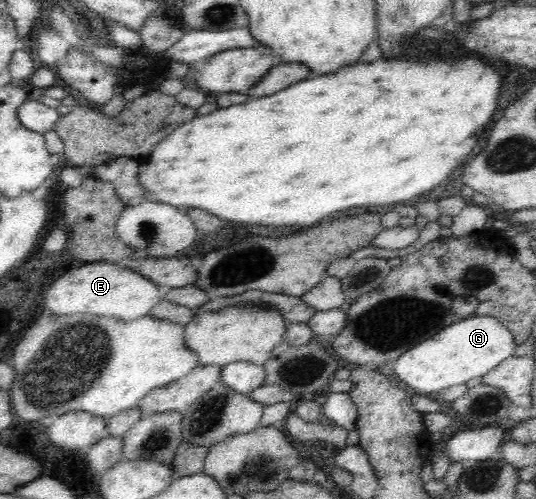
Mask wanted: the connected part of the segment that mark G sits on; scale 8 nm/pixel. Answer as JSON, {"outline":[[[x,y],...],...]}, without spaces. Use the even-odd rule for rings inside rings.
{"outline":[[[475,315],[448,325],[431,339],[418,343],[395,360],[393,377],[417,395],[435,395],[452,385],[467,384],[485,376],[502,361],[514,355],[516,348],[512,332],[495,316]]]}

